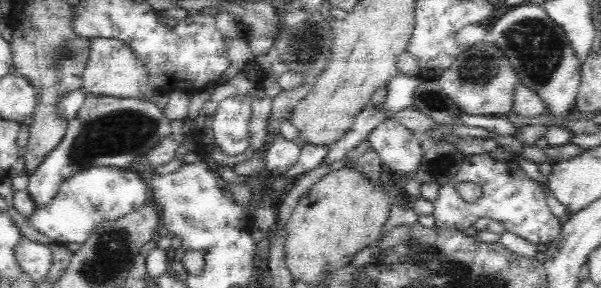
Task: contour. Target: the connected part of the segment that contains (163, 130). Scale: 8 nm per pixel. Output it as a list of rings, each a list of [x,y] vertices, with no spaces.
[[[87,93],[77,118],[67,124],[61,144],[28,179],[26,192],[35,205],[34,213],[51,205],[63,181],[82,169],[104,165],[131,168],[133,163],[144,161],[155,146],[172,138],[171,122],[164,109],[150,99],[119,99]]]

